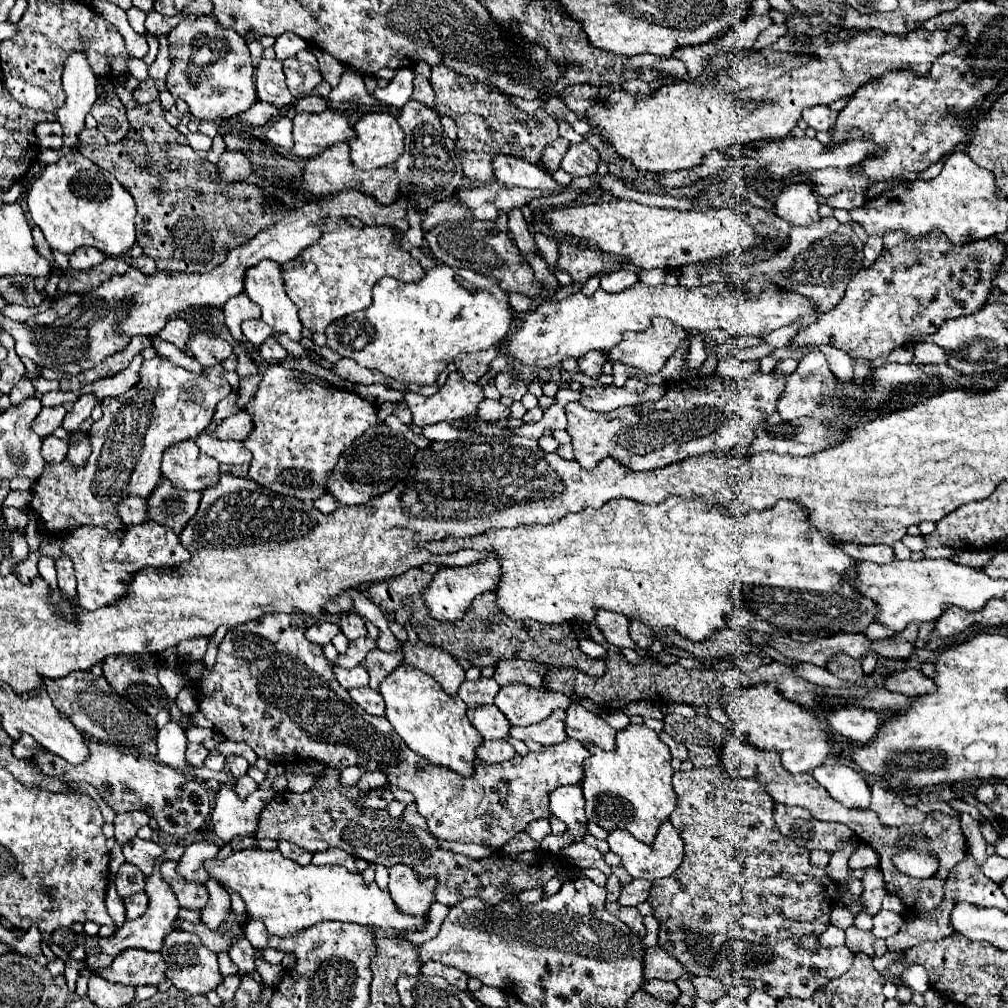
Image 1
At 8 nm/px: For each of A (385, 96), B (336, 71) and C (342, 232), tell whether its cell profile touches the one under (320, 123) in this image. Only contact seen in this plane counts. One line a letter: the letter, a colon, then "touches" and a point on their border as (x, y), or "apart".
A: apart
B: apart
C: apart

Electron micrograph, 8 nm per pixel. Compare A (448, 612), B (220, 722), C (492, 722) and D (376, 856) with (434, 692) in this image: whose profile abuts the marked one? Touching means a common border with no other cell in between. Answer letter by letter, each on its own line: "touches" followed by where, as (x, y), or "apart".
A: apart
B: touches (426, 758)
C: touches (474, 726)
D: apart

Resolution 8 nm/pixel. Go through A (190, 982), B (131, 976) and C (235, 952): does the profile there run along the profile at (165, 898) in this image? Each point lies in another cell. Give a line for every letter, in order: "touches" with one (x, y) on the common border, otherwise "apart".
A: touches (165, 939)
B: touches (137, 948)
C: apart

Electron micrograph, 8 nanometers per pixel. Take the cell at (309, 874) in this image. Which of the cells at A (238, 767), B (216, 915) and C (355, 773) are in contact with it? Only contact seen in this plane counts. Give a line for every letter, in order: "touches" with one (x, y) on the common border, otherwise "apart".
A: apart
B: touches (220, 883)
C: apart

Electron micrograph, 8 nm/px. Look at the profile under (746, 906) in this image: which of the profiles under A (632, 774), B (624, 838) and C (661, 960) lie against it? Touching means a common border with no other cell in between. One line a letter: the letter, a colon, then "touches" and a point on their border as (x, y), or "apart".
A: touches (675, 795)
B: touches (683, 851)
C: touches (676, 959)

